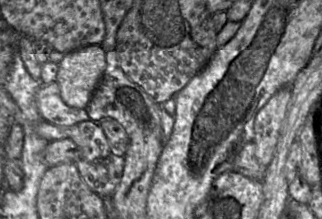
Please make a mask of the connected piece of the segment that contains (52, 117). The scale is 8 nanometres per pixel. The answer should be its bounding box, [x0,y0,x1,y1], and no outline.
[36,82,84,126]

